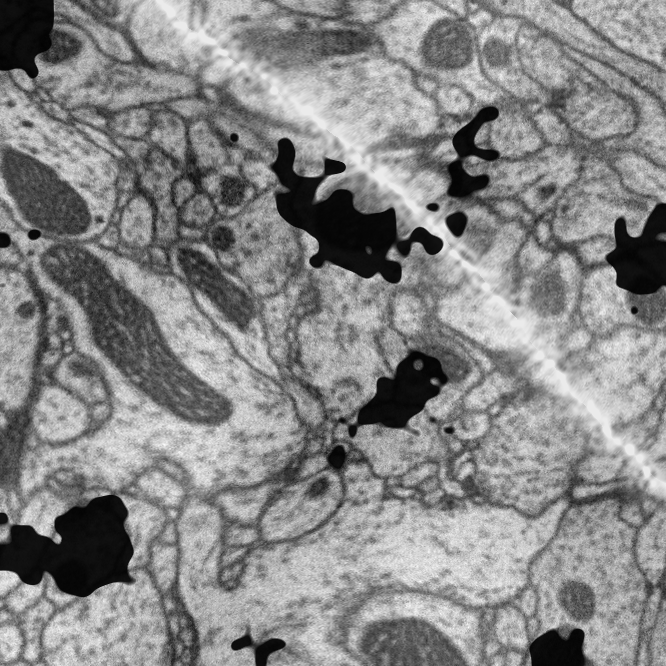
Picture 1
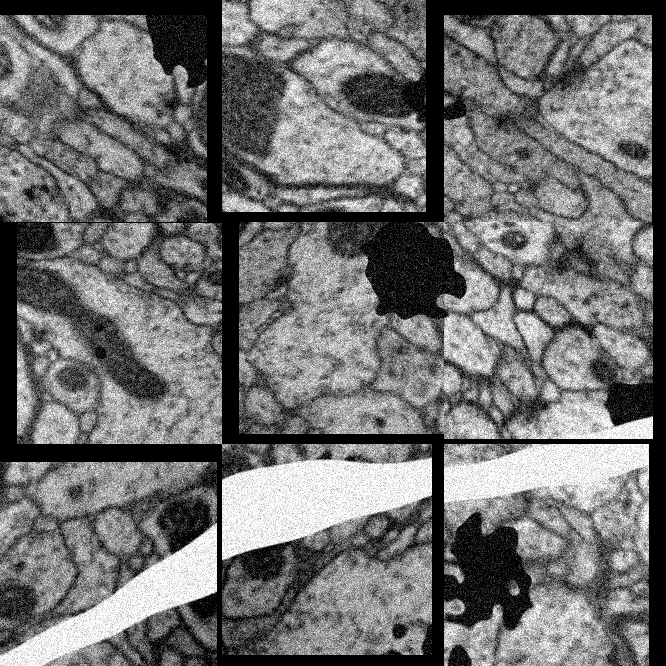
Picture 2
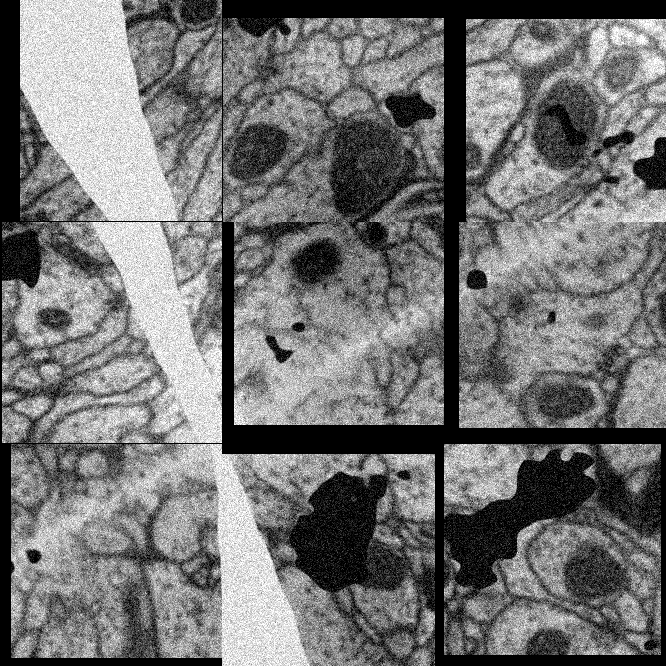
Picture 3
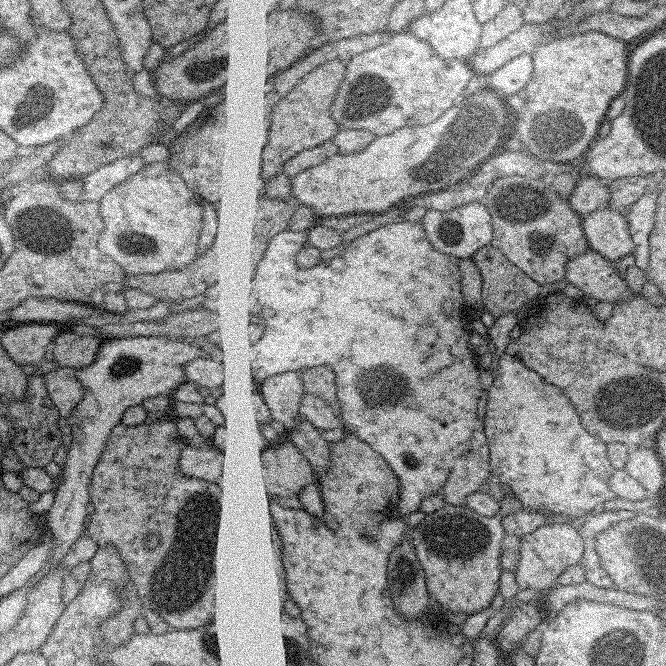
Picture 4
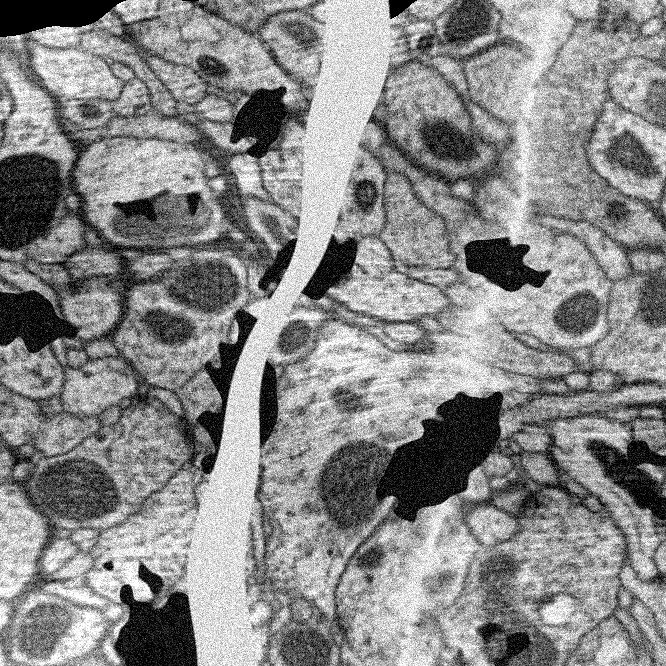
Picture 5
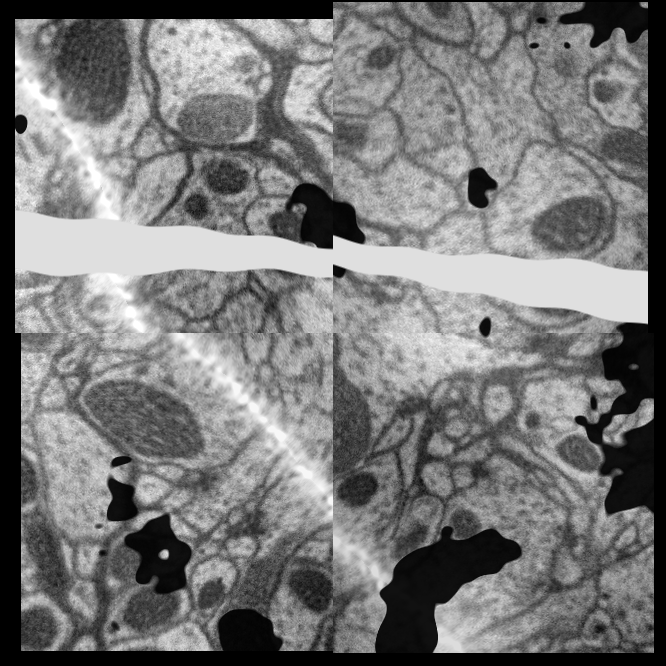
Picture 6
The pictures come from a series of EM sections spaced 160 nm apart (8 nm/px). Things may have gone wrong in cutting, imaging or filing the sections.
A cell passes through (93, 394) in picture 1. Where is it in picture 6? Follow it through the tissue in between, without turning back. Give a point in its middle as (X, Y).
(188, 417)

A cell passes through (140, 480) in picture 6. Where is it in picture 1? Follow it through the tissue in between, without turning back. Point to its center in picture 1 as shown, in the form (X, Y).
(58, 417)

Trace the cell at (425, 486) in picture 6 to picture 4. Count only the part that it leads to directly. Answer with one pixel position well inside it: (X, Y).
(207, 463)

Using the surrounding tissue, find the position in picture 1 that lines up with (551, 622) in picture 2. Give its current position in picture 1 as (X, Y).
(589, 536)

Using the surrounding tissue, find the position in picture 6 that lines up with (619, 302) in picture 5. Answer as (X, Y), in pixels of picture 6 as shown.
(613, 212)

